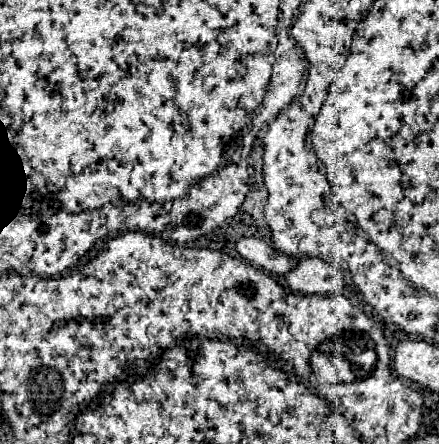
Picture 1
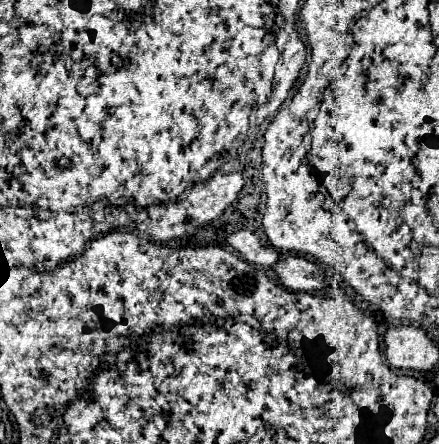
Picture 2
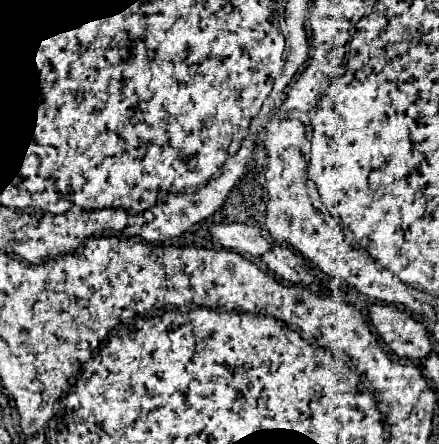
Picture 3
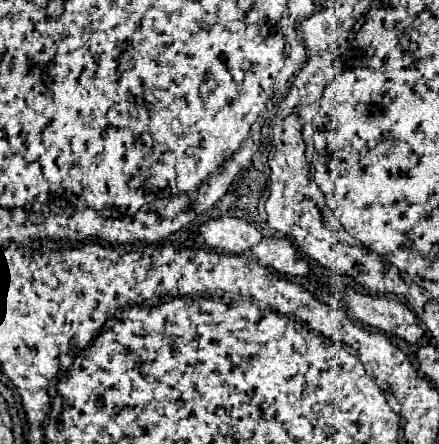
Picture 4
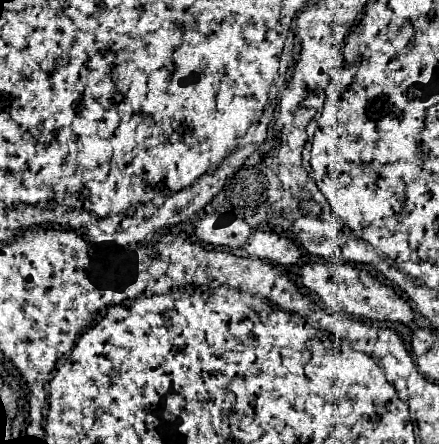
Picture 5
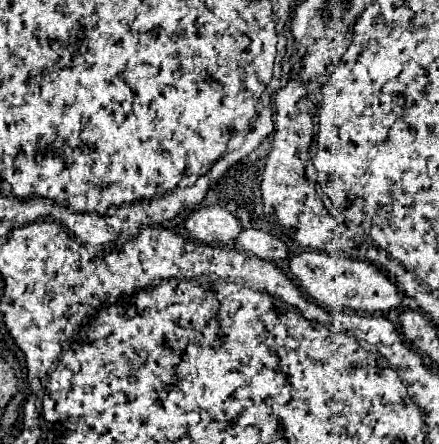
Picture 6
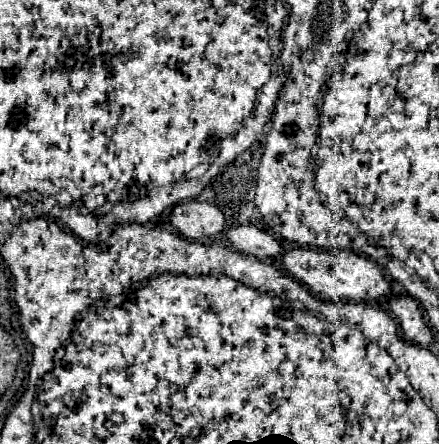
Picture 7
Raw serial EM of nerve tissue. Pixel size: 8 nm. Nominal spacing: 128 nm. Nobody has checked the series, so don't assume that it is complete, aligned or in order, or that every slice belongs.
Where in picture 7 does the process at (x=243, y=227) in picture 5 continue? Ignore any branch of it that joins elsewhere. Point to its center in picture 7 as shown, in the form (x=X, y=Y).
(x=196, y=220)

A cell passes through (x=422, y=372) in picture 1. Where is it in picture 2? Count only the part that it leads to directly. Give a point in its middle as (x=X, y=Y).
(x=408, y=348)

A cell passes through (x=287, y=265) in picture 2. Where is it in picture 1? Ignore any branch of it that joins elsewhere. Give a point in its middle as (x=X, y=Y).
(x=312, y=276)

